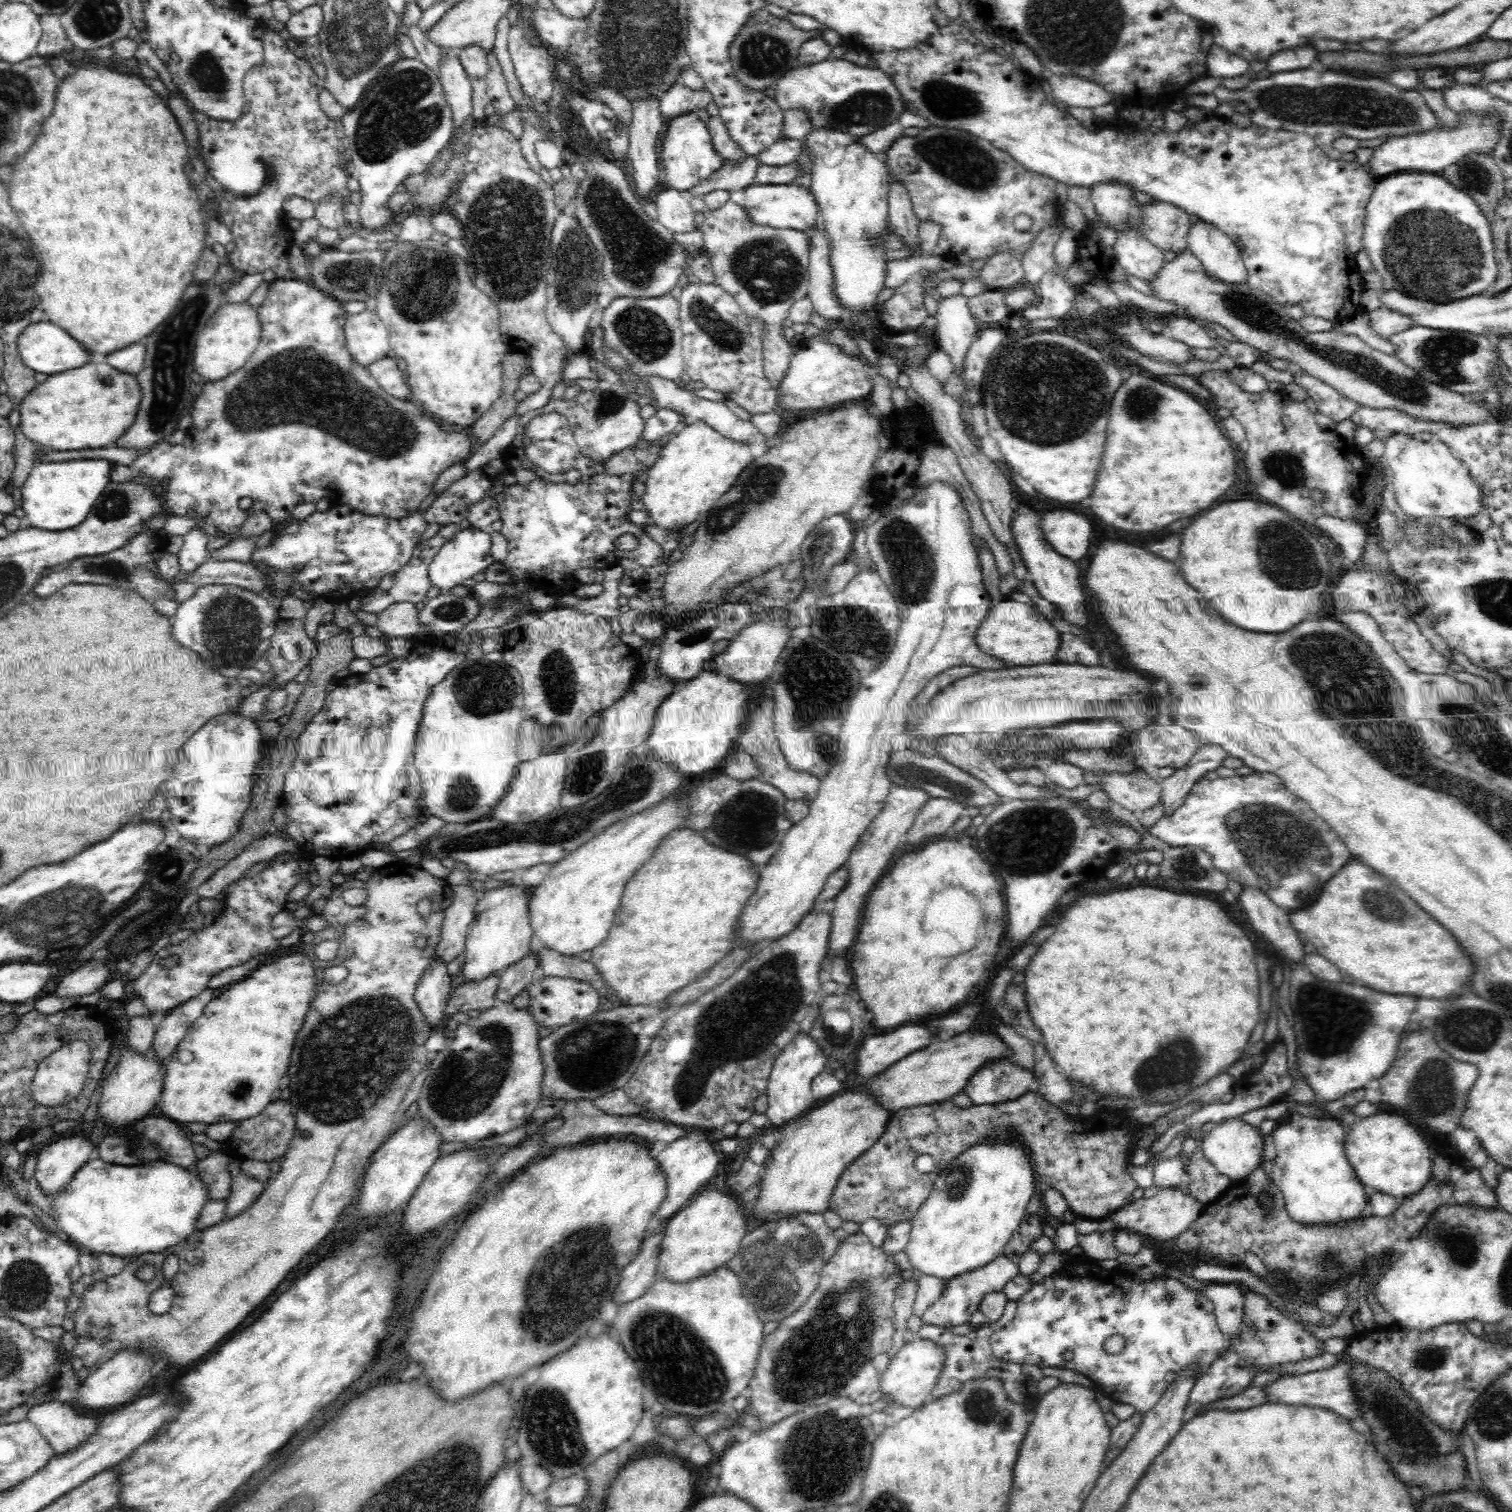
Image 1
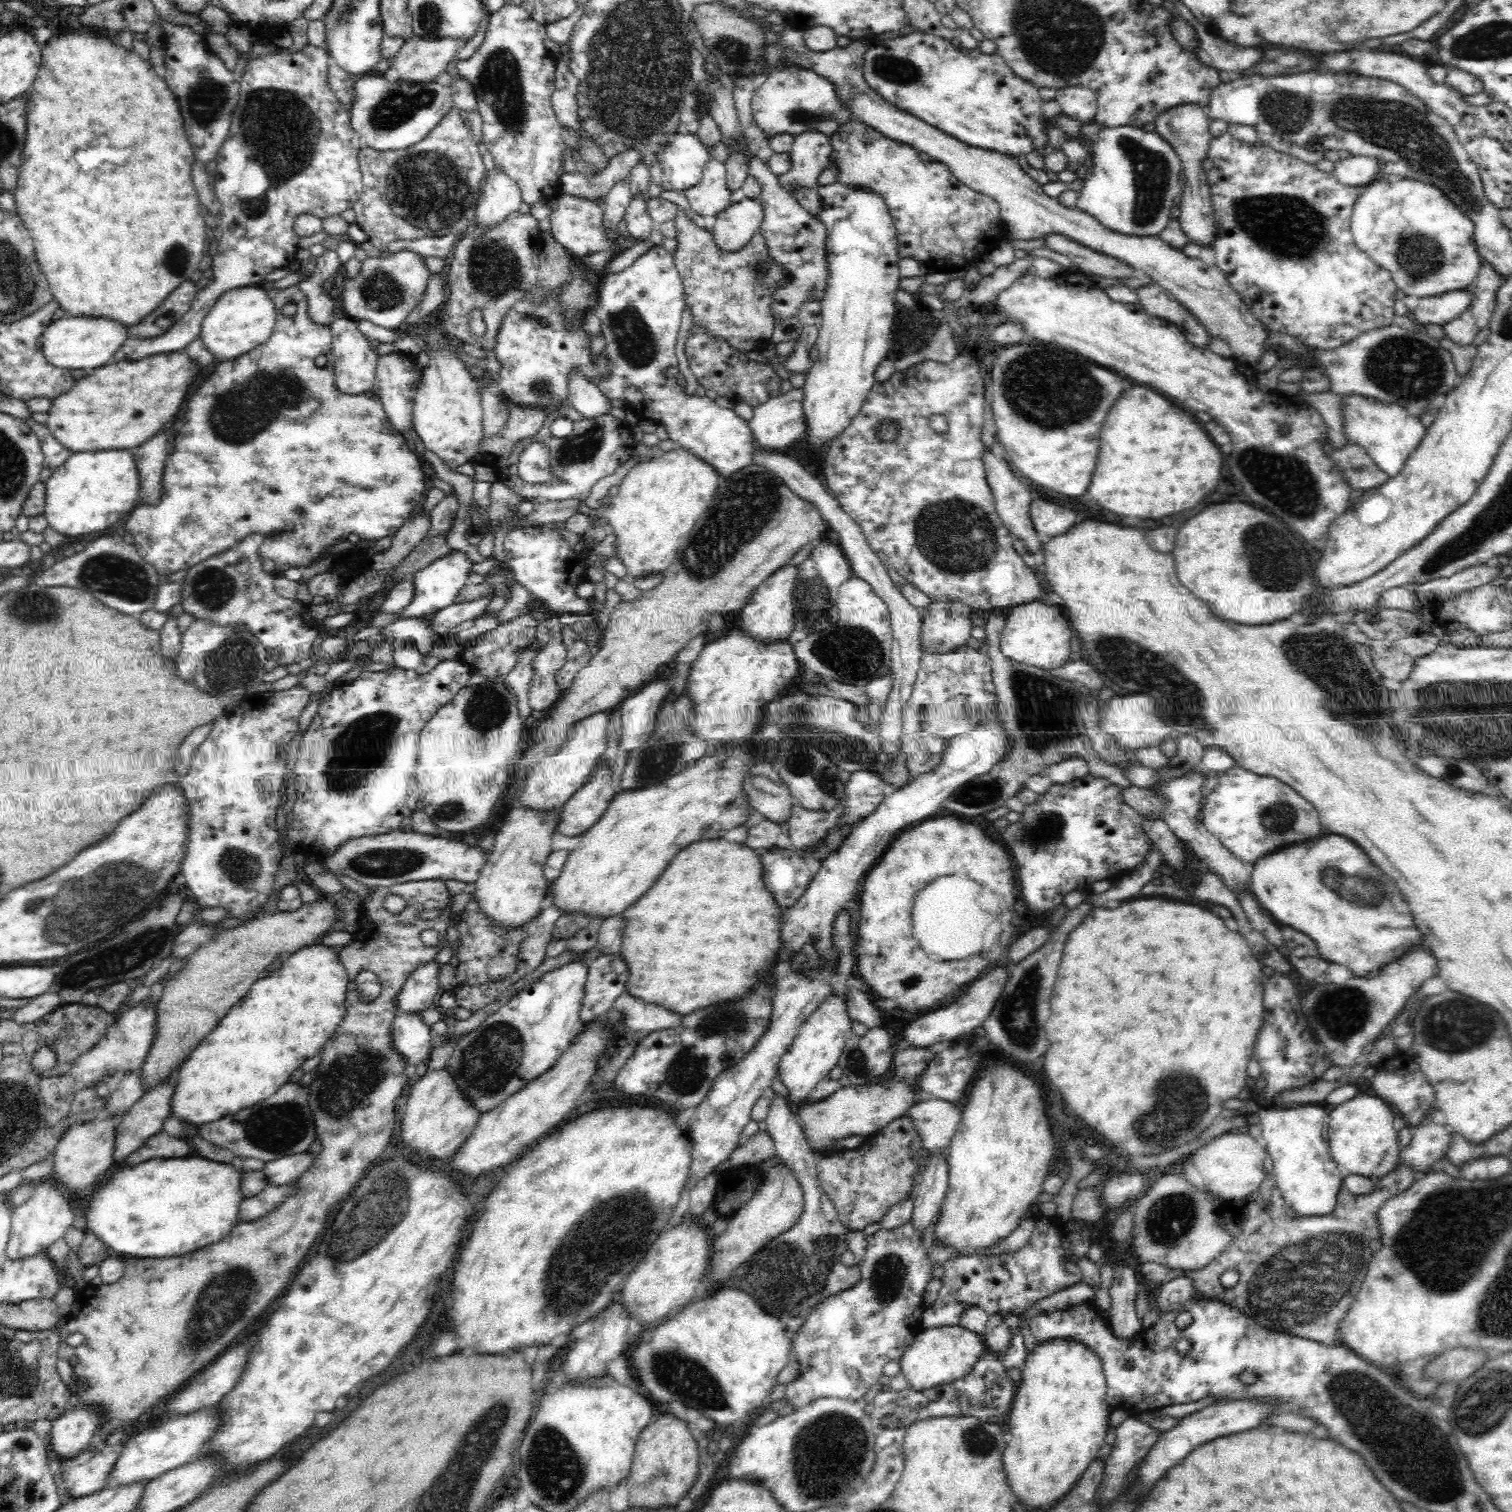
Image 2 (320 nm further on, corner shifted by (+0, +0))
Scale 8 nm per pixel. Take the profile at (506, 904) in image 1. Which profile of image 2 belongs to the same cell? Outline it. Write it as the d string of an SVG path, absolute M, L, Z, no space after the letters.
M518 804L507 811L472 894L480 913L484 913L492 925L502 929L522 927L545 907L551 882L544 876L544 864L553 852L550 844L558 823L559 813L526 809Z

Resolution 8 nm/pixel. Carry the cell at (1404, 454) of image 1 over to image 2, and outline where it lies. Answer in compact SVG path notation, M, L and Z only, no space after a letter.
M1343 395L1342 432L1350 444L1357 444L1366 449L1372 460L1389 477L1400 472L1409 454L1416 450L1420 439L1425 435L1426 427L1419 417L1410 415L1399 404L1388 404L1364 395Z

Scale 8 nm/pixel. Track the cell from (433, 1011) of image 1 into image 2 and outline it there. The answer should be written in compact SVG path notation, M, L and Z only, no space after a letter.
M398 1012L393 1018L391 1043L393 1049L405 1060L405 1078L412 1078L416 1066L430 1057L430 1026L421 1021L421 1015Z

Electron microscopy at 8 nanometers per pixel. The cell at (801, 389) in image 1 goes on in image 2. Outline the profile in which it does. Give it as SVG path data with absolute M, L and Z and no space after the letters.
M793 389L786 394L770 398L764 404L754 408L753 417L748 425L757 448L786 453L794 448L794 444L798 444L800 438L804 438L806 425L802 408L803 396L803 389Z

